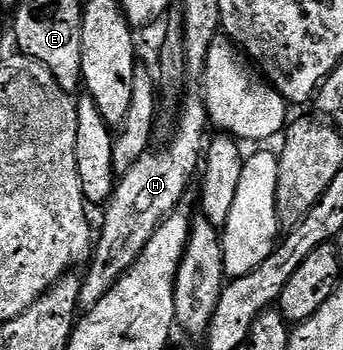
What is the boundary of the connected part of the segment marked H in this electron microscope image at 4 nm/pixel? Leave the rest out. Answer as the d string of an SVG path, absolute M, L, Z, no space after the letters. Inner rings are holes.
M184 97L181 102L181 109L178 111L179 127L175 130L175 135L171 138L171 143L167 146L164 154L155 154L156 152L148 152L144 154L143 159L137 164L133 164L133 168L129 168L129 172L122 175L118 179L114 194L111 195L111 201L106 203L107 219L103 222L103 231L98 231L97 241L93 246L93 257L86 267L87 274L83 278L83 287L81 288L81 296L79 297L80 307L92 308L105 297L108 292L119 283L119 278L124 274L133 263L139 259L141 252L158 228L180 202L184 201L187 185L191 182L191 177L196 174L201 166L201 159L205 154L205 137L203 133L209 130L209 119L207 117L207 104L202 97L195 98Z

